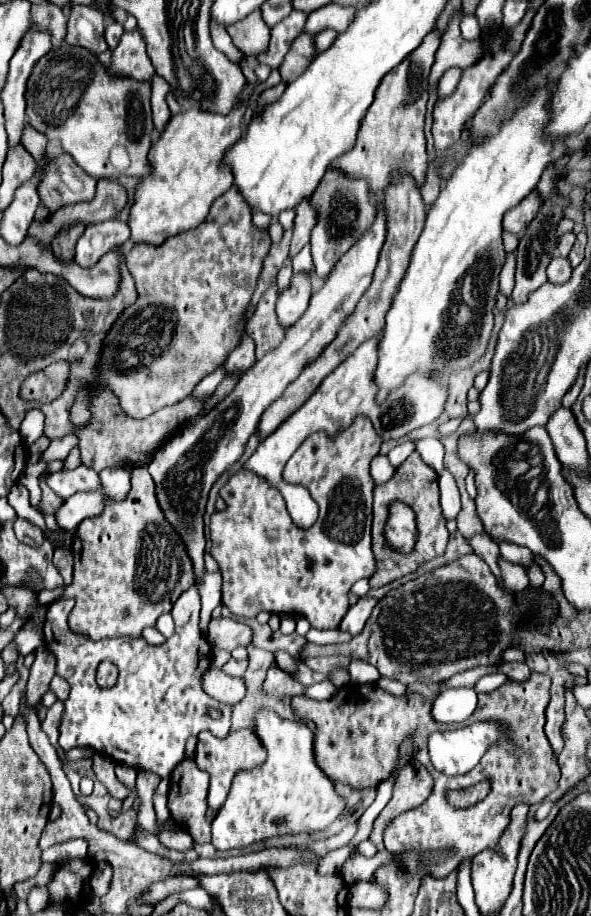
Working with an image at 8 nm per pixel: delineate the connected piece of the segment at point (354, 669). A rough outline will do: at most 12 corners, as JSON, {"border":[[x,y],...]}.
{"border":[[362,660],[350,662],[350,680],[354,684],[378,682],[376,668]]}

